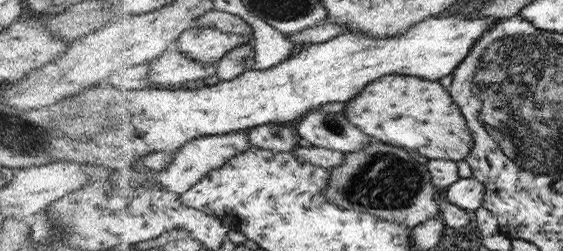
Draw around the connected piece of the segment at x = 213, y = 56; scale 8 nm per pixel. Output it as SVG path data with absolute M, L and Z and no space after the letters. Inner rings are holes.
M197 27L186 30L174 48L188 57L204 63L219 63L229 52L239 45L254 41L248 35L239 32L223 32L215 27Z

